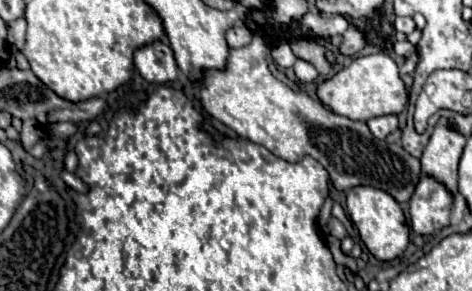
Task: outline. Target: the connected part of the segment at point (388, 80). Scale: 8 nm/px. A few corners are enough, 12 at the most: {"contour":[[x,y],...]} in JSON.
{"contour":[[388,54],[318,82],[334,114],[362,122],[408,104]]}

